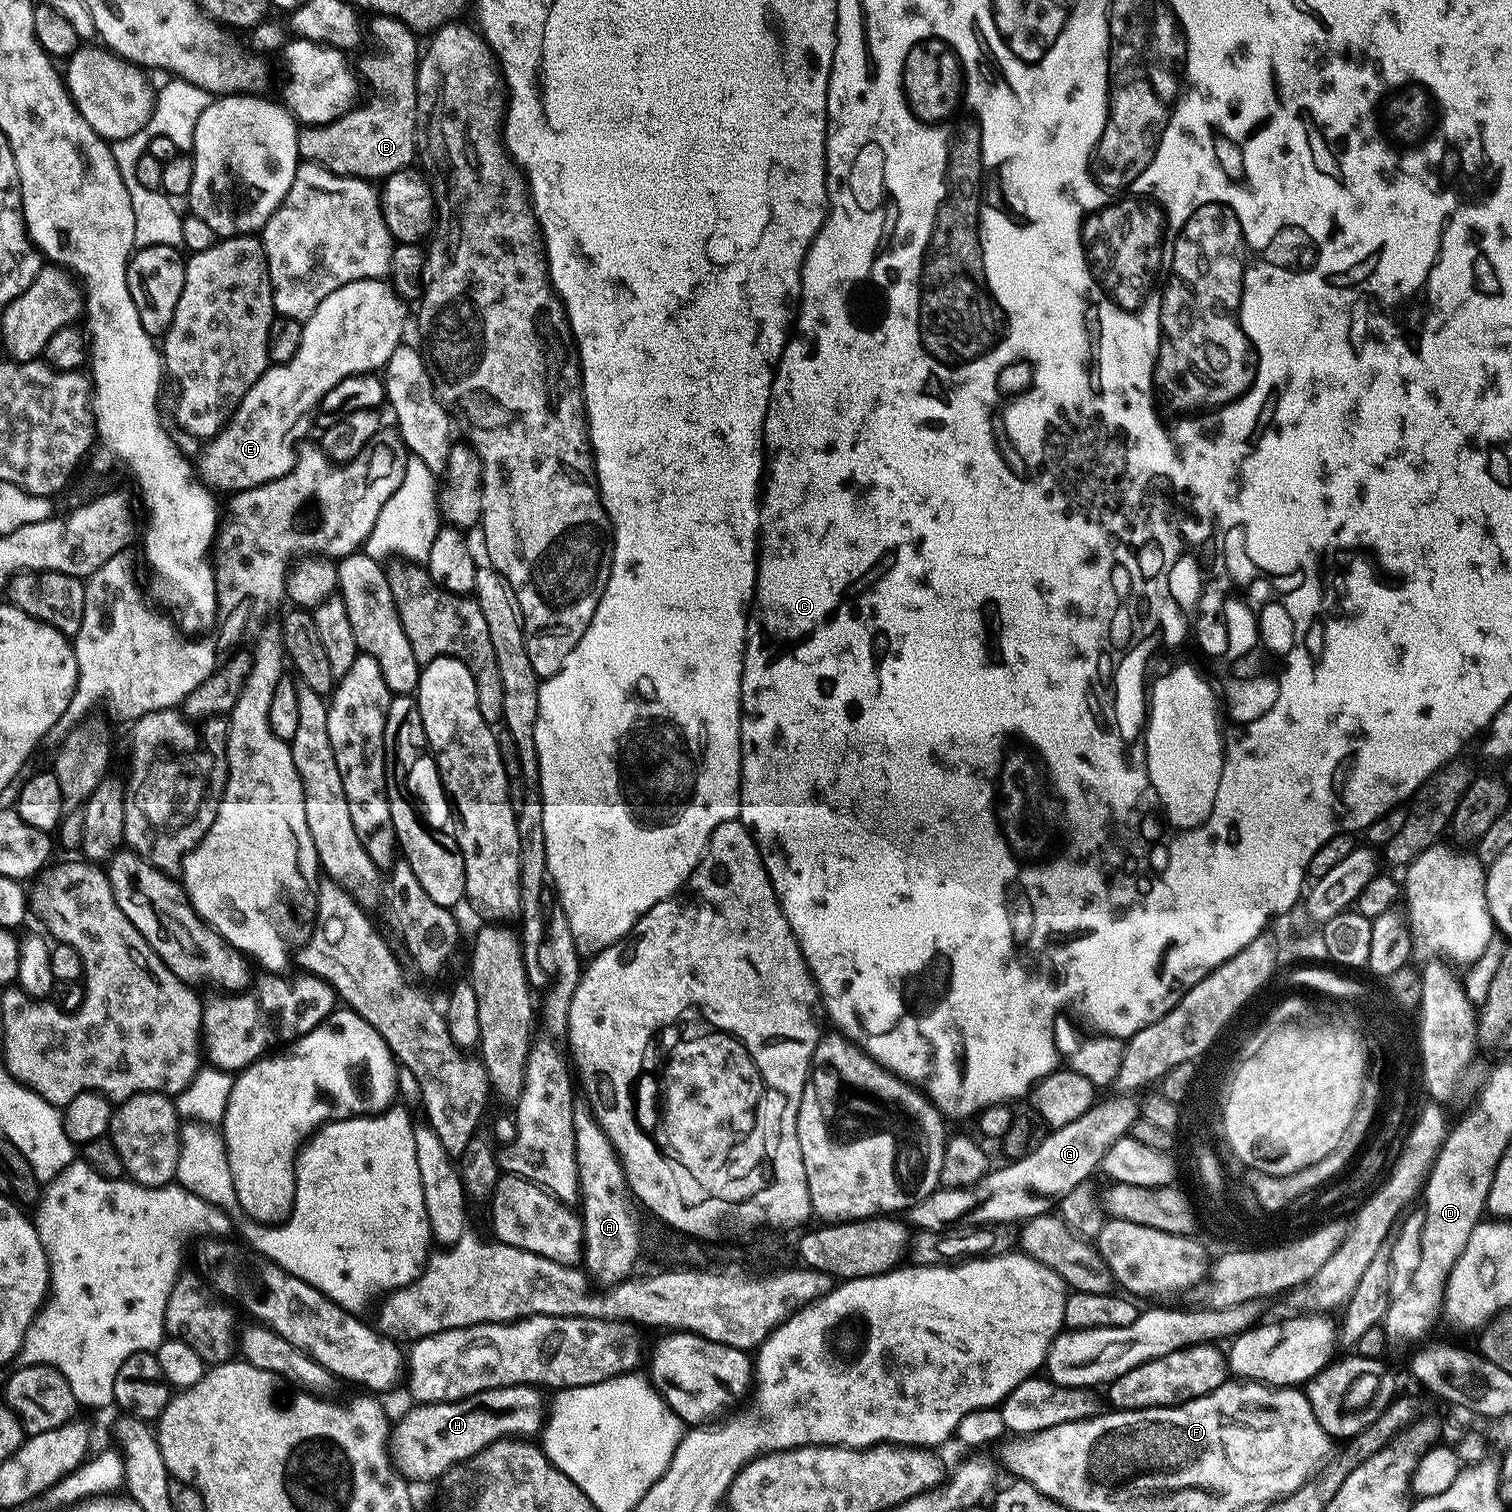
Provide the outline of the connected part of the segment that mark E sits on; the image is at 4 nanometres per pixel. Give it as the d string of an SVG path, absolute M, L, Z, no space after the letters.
M387 279L346 282L346 286L338 286L338 290L326 294L326 298L318 302L318 310L314 310L314 314L303 321L302 346L298 346L298 354L294 354L288 364L269 366L260 375L258 382L250 386L246 398L242 398L228 425L203 445L200 464L198 460L199 475L213 489L225 488L228 494L282 478L282 474L286 474L296 464L299 428L312 411L315 413L319 409L322 398L326 398L326 394L334 390L338 382L351 376L360 376L364 372L375 373L388 363L390 354L394 354L394 350L405 339L404 319L408 312L404 308L407 308L405 301L400 299Z

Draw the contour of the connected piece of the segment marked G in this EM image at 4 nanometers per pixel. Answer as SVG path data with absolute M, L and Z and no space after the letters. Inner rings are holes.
M1129 1095L1102 1100L1075 1122L1051 1129L1030 1154L1004 1162L1001 1168L993 1167L978 1182L965 1188L937 1188L922 1198L922 1202L907 1209L907 1223L921 1232L943 1234L957 1226L1012 1226L1012 1223L1051 1213L1054 1208L1051 1196L1061 1198L1081 1187L1083 1180L1100 1168L1106 1150L1110 1150L1118 1138L1131 1133L1137 1118L1137 1101L1132 1101Z

